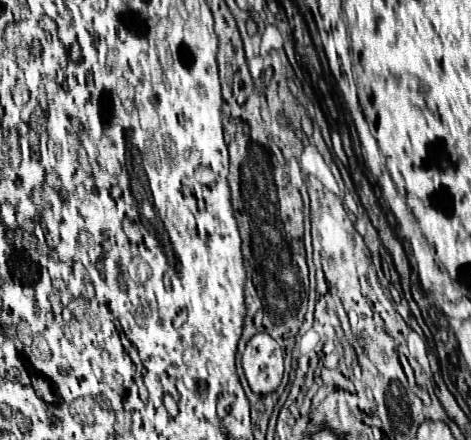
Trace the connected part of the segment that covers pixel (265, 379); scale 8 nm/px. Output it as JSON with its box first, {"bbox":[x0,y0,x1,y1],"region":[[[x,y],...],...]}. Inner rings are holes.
{"bbox":[241,333,283,393],"region":[[[257,333],[247,341],[241,357],[243,371],[253,393],[273,393],[283,377],[283,351],[267,333]]]}

